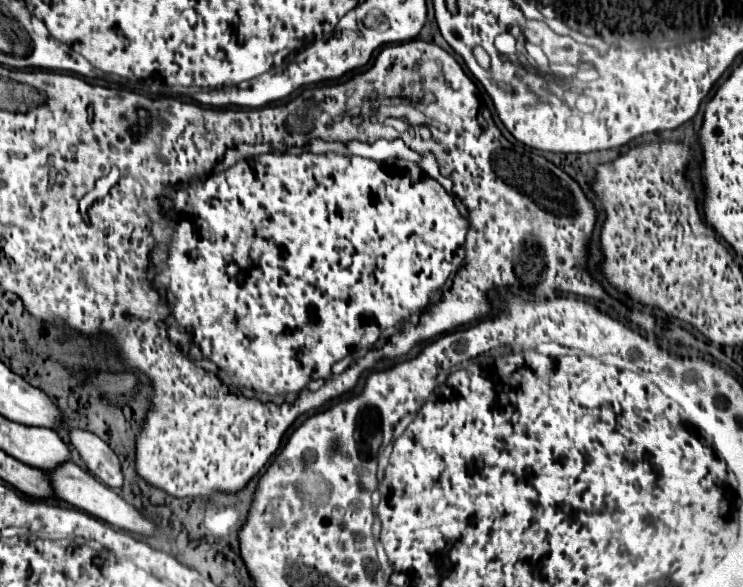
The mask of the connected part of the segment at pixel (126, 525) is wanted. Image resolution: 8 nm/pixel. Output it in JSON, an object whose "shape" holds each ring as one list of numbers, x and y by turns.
{"shape":[[64,462,60,464,58,468,52,468,52,470,46,470,44,472,52,484,52,492,56,494,56,498,68,502,70,506,94,516,94,518,100,518,120,530,128,530,128,532,138,532,138,534,144,534,144,536,150,536,152,532,156,532,156,526,146,520,134,506,130,506,128,502,124,502,120,498,120,494,112,488,108,488,106,484,102,484,100,480,96,480,92,474,88,474,86,470,82,470,80,466,76,466,74,462]]}

